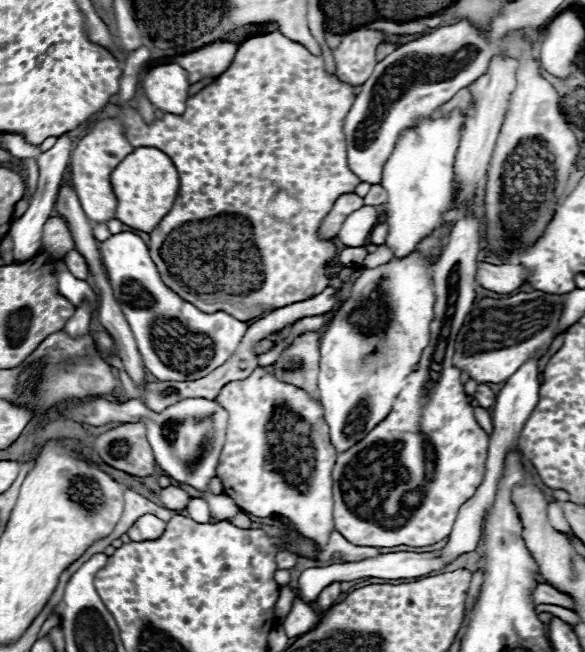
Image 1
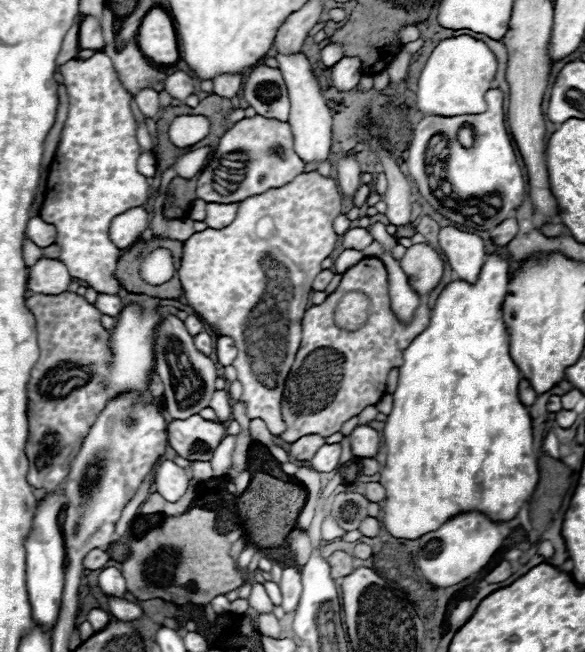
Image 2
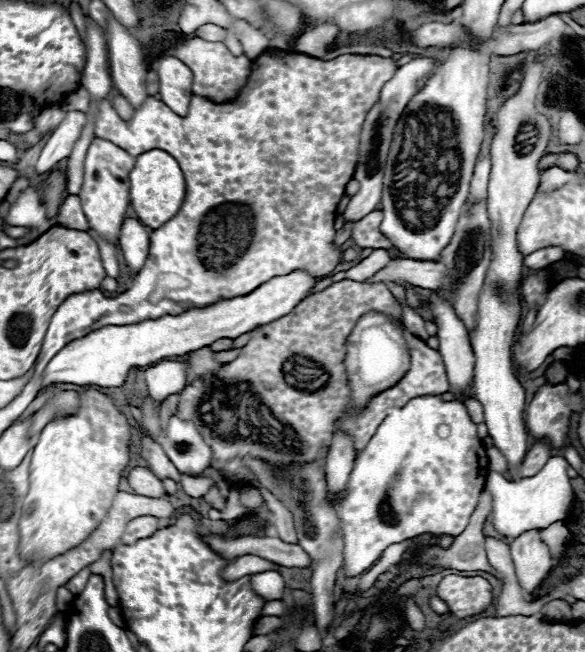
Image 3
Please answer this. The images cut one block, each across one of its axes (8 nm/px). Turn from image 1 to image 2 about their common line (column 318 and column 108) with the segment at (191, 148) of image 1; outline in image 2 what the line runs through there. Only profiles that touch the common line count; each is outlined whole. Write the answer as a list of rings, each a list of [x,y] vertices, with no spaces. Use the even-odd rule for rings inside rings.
[[[98,52],[88,60],[70,60],[66,64],[58,66],[58,72],[64,76],[64,86],[68,92],[70,108],[68,108],[68,118],[66,118],[62,134],[60,134],[60,142],[58,142],[54,160],[50,164],[46,198],[42,204],[40,218],[44,222],[50,222],[56,226],[56,230],[58,230],[56,244],[62,248],[62,254],[58,260],[68,266],[68,272],[72,274],[72,278],[84,280],[96,292],[118,294],[122,286],[114,278],[114,270],[116,270],[122,250],[110,242],[108,226],[114,216],[122,214],[128,208],[142,206],[144,202],[148,202],[148,196],[150,196],[150,186],[146,182],[146,176],[142,176],[136,170],[140,146],[136,142],[136,124],[132,118],[128,94],[118,80],[112,60],[106,58],[104,52]]]

